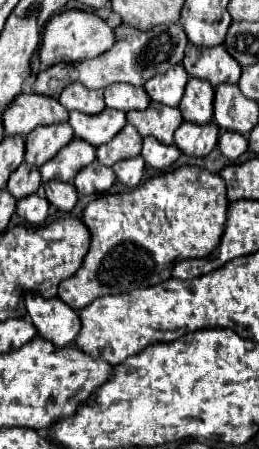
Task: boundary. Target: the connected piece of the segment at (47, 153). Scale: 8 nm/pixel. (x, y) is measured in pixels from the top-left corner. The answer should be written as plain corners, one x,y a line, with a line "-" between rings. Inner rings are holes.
69,122
35,128
33,132
29,132
29,136
25,136
25,144
27,144
25,162
33,166
41,166
71,140
73,140
73,128
69,128

